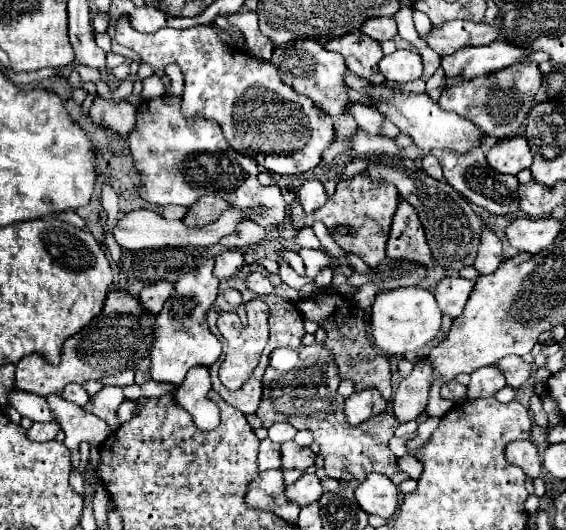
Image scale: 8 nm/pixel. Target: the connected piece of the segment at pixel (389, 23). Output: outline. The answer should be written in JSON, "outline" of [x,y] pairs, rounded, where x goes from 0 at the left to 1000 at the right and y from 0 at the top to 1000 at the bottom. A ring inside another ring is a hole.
{"outline":[[[652,34],[645,38],[645,45],[638,49],[638,60],[648,64],[652,72],[666,75],[666,79],[680,79],[698,72],[701,64],[701,45],[694,34]]]}

